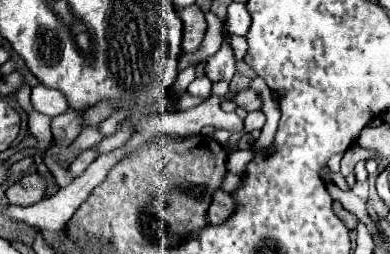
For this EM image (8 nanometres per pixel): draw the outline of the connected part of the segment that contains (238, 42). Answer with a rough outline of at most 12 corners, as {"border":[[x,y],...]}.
{"border":[[231,36],[235,60],[243,60],[247,44],[243,36]]}

